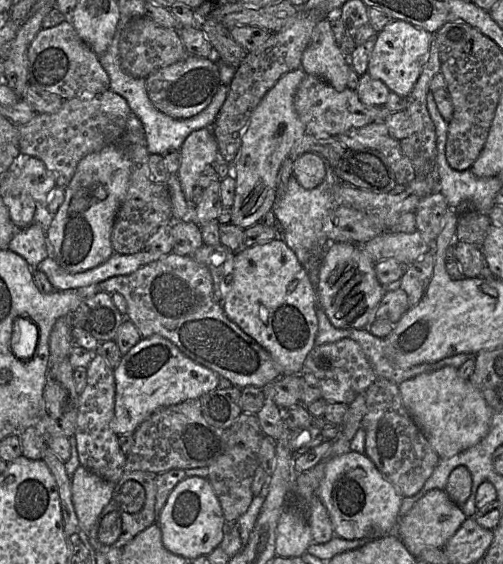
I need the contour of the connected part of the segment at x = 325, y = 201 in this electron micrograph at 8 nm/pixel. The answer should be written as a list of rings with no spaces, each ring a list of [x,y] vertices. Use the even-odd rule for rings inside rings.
[[[324,157],[322,159],[326,168],[326,176],[318,187],[307,190],[292,175],[289,178],[285,195],[281,199],[277,199],[276,196],[272,207],[278,222],[278,238],[284,240],[289,248],[294,251],[301,264],[308,262],[309,252],[319,252],[322,257],[331,243],[327,235],[332,229],[333,212],[339,207],[332,196],[332,188],[335,183],[341,180],[335,174],[329,161]]]

